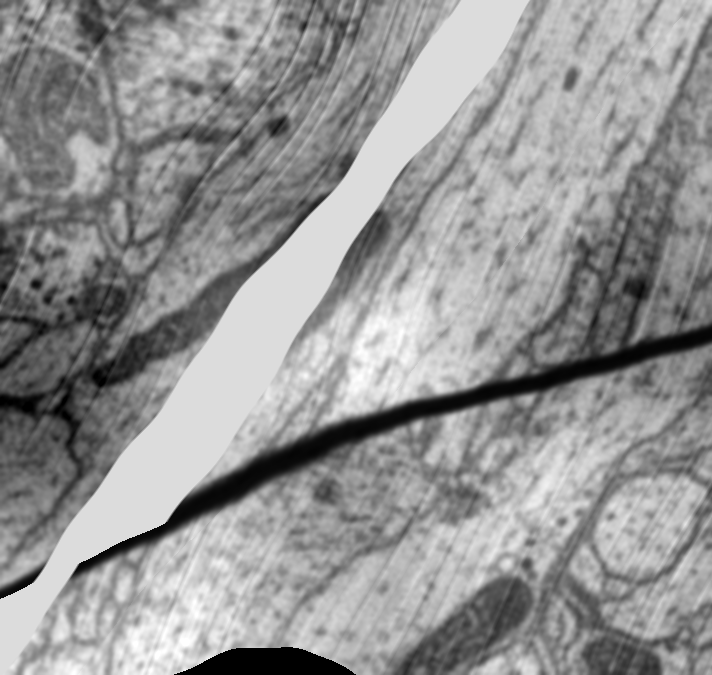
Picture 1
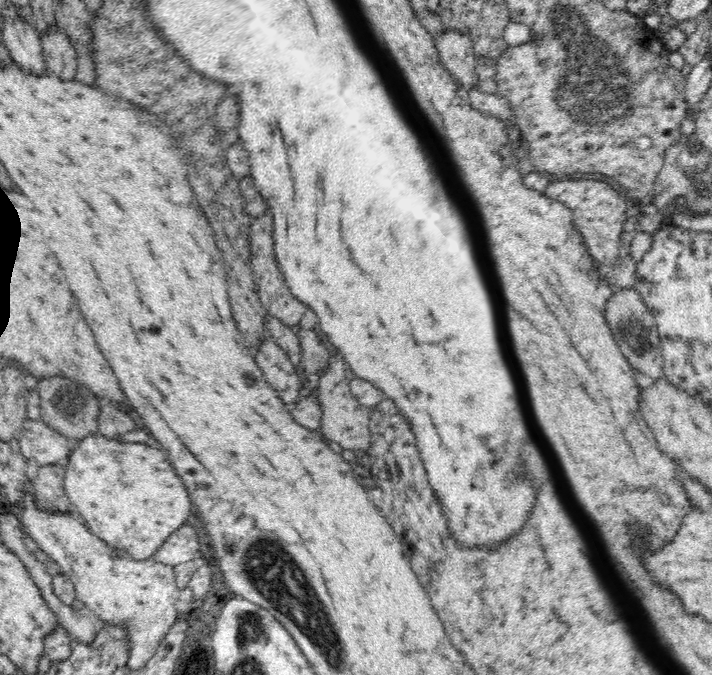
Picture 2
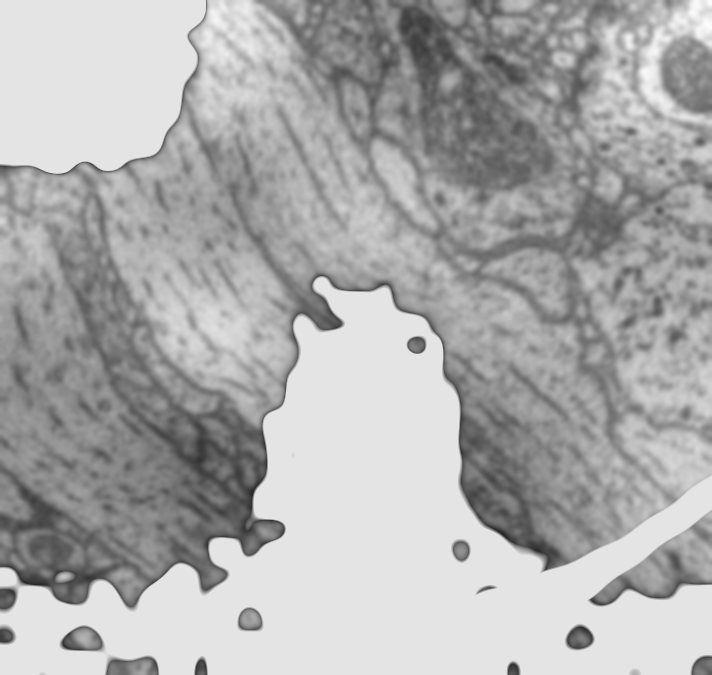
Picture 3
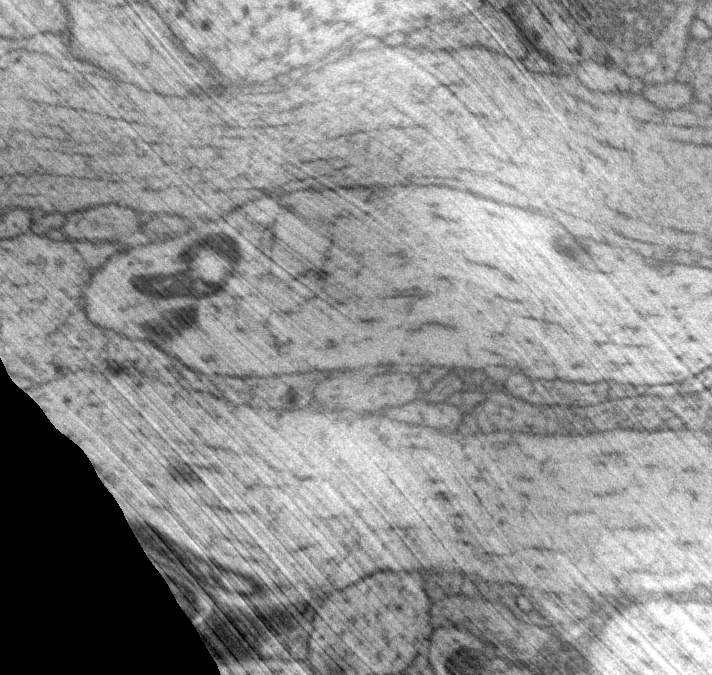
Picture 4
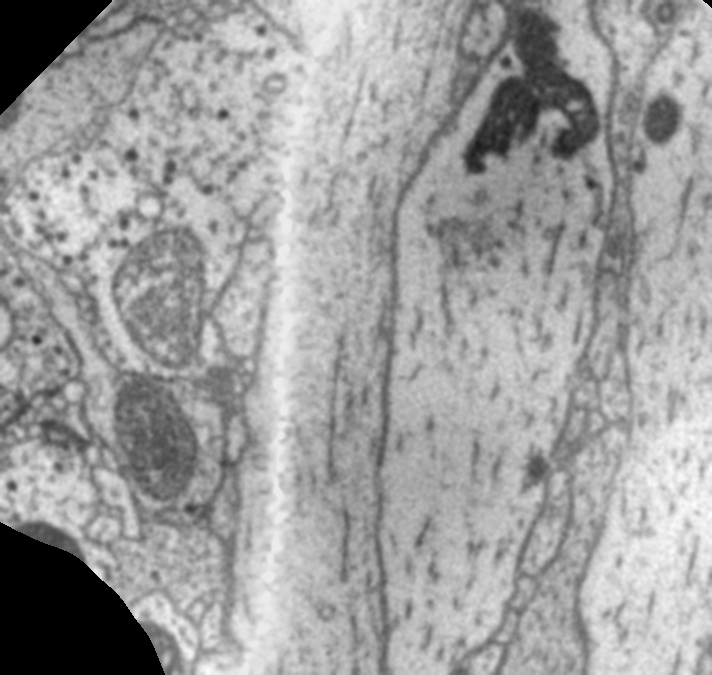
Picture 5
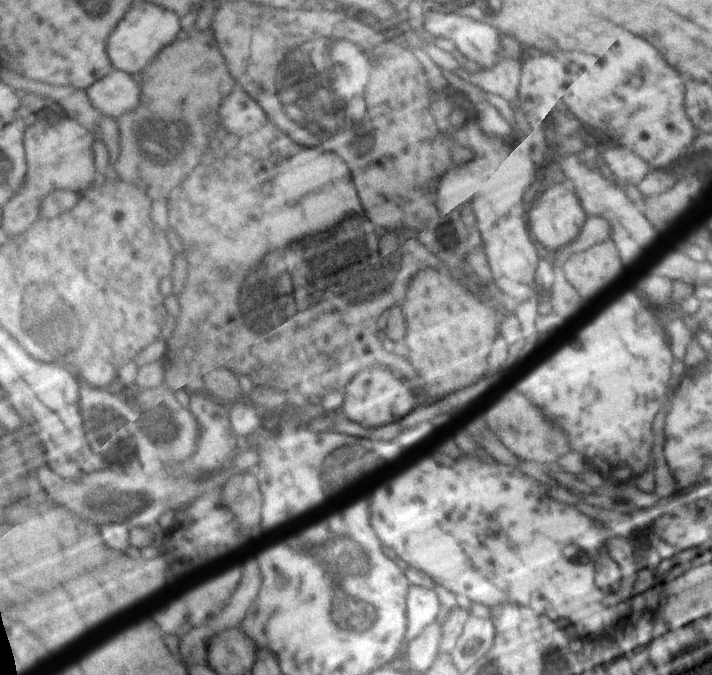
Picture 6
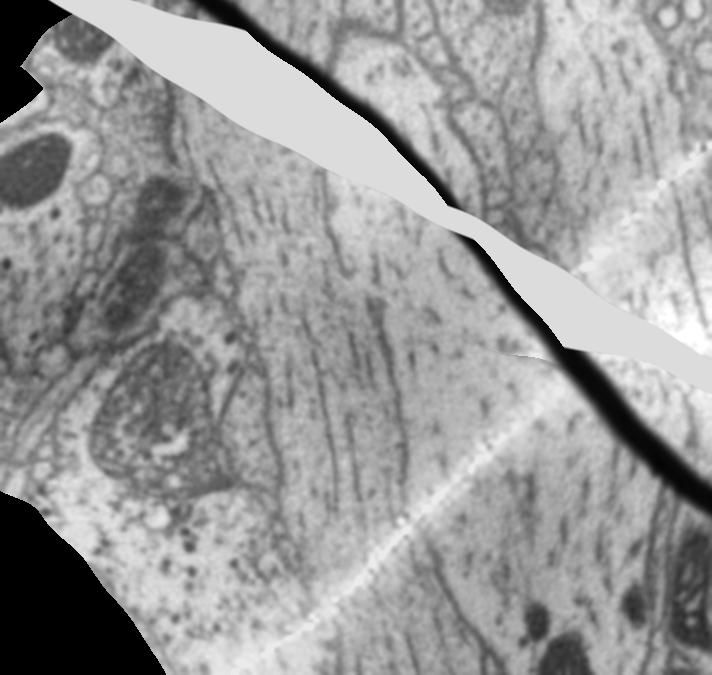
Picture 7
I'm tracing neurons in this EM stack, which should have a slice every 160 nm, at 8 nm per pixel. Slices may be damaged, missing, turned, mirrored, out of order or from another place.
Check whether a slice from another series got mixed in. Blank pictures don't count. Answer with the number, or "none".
6

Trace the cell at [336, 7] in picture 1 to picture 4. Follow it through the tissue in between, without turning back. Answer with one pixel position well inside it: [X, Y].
[672, 94]

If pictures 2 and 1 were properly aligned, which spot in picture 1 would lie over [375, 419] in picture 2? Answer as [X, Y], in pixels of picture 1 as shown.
[410, 443]

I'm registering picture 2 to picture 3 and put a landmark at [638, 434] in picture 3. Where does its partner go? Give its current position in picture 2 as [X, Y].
[687, 437]

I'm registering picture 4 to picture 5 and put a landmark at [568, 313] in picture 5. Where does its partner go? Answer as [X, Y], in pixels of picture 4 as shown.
[337, 354]

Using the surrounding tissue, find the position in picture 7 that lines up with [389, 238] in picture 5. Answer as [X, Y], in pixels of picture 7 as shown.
[406, 500]

